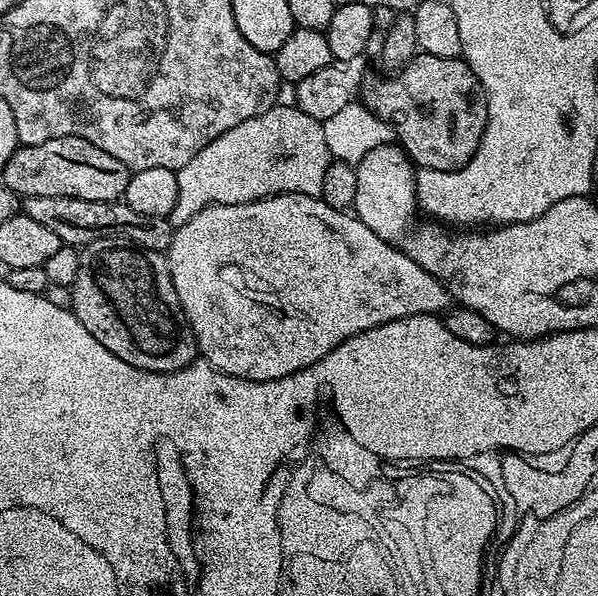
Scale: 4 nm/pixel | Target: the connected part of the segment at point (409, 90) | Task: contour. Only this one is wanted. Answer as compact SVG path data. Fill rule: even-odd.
M419 51L418 55L412 58L412 62L408 62L400 69L397 69L393 74L386 74L386 77L381 80L380 77L371 75L366 78L362 83L360 91L360 100L368 111L374 112L373 114L377 119L389 124L394 130L397 143L400 145L403 152L410 157L411 161L418 168L427 168L428 170L444 170L445 172L455 172L460 170L467 164L468 161L476 154L476 150L480 146L482 136L486 132L486 119L488 118L488 110L486 109L486 89L480 86L480 82L476 78L476 74L472 74L472 70L466 65L465 60L459 57L434 57L430 53Z

